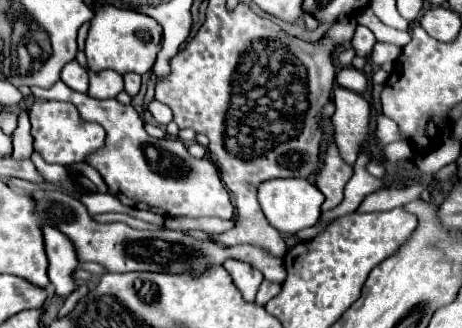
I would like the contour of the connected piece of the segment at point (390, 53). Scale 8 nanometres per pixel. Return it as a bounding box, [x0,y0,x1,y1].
[370,43,402,65]

